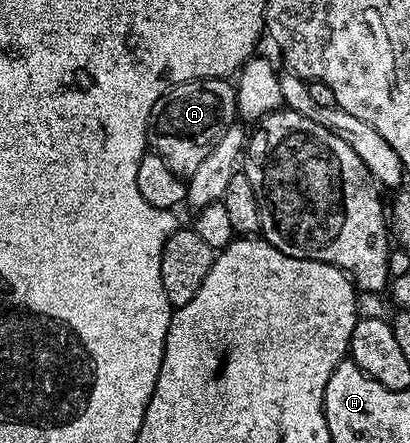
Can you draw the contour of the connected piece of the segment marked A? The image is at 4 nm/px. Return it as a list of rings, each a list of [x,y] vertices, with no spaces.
[[[215,78],[212,80],[189,80],[183,84],[178,84],[175,88],[169,88],[164,95],[152,106],[152,114],[148,118],[146,127],[146,143],[149,151],[155,152],[177,176],[188,178],[198,167],[208,154],[212,154],[212,146],[224,134],[224,130],[235,123],[238,98],[236,88],[229,79]]]

